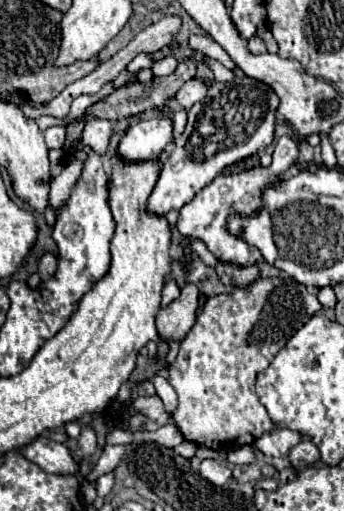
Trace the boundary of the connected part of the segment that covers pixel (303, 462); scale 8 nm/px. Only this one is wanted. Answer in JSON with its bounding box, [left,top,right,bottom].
[288,438,320,470]

